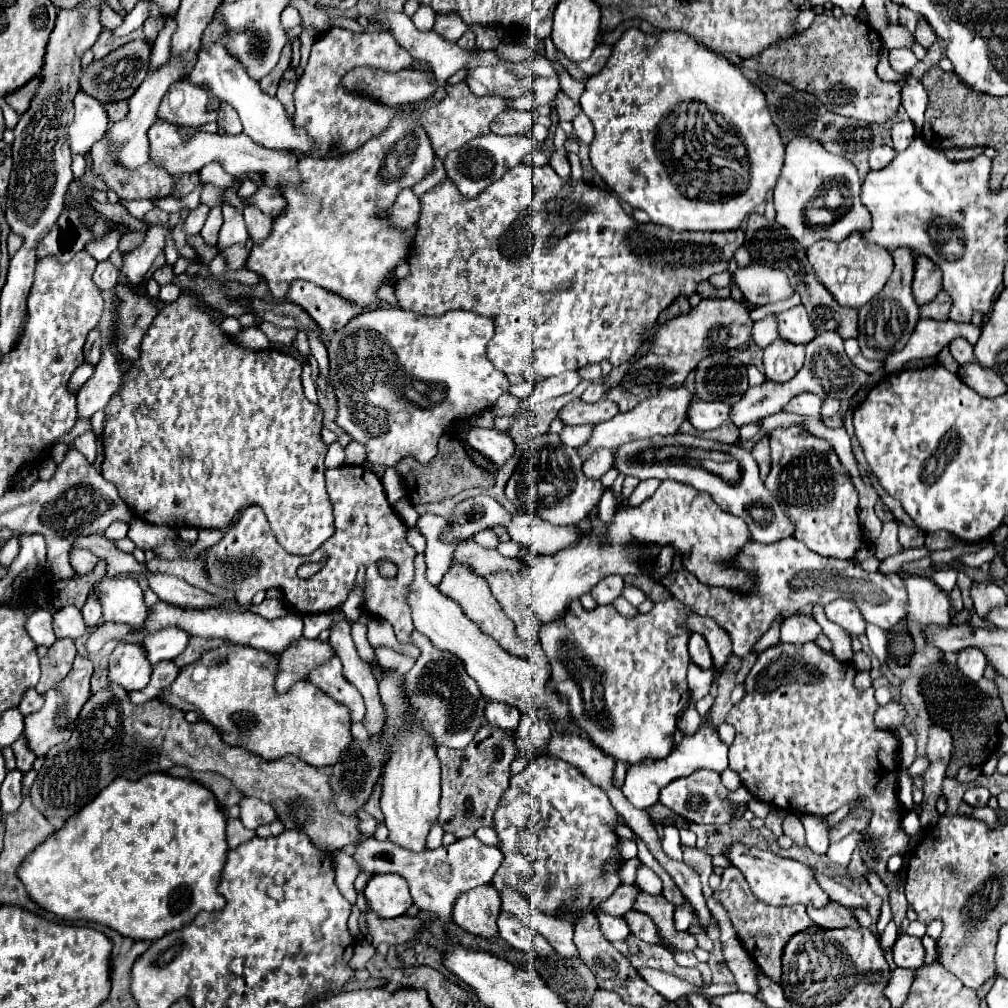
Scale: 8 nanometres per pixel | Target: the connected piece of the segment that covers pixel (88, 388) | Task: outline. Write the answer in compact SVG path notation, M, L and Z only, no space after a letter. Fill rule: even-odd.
M108 344L102 352L102 358L98 366L94 368L94 374L88 378L88 382L78 390L78 418L88 420L98 410L102 410L108 400L116 394L116 390L122 384L122 370L120 370L120 358L114 352L114 346Z

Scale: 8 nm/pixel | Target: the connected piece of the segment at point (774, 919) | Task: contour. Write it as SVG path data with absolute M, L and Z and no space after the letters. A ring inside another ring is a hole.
M728 866L722 874L722 884L714 892L714 898L722 902L722 906L728 910L728 916L738 932L740 942L748 950L748 954L754 958L754 962L760 966L760 970L780 984L782 966L780 958L784 954L784 946L788 944L788 938L792 934L798 934L800 930L806 930L812 922L808 920L804 906L768 906L760 902L752 890L748 890L748 882L744 882L744 874L736 870L734 866Z

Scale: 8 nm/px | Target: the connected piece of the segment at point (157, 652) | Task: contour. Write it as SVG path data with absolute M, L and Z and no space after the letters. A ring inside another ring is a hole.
M166 628L156 634L150 634L144 638L142 648L146 650L146 656L152 664L158 664L162 660L174 660L188 644L188 634L178 628Z

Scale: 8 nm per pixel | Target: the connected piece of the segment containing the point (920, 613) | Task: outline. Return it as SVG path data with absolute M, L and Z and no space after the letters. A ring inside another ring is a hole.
M906 576L904 586L910 598L908 630L918 650L926 646L920 626L922 624L948 624L950 622L950 598L948 594L924 576Z

